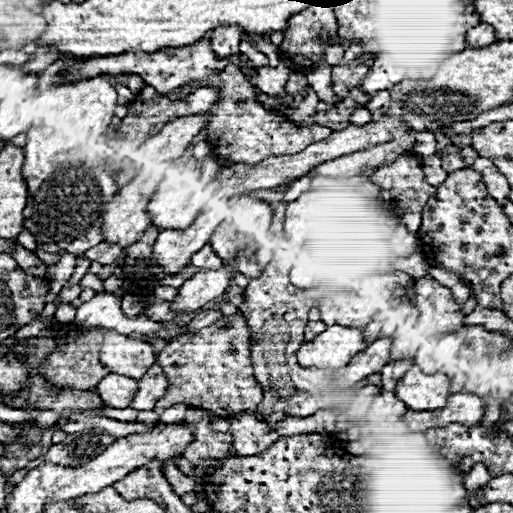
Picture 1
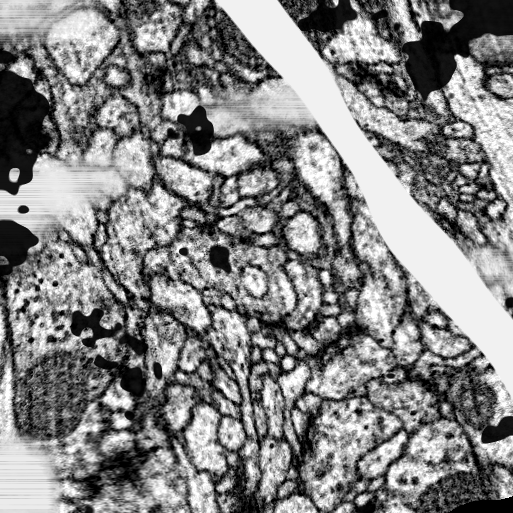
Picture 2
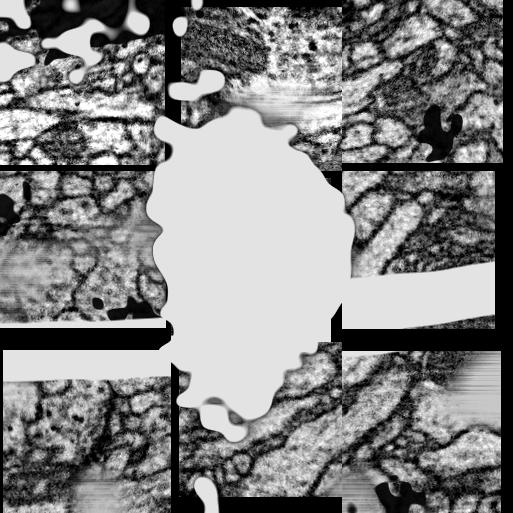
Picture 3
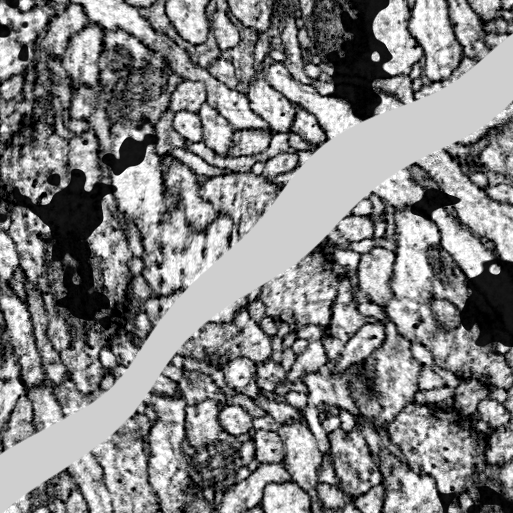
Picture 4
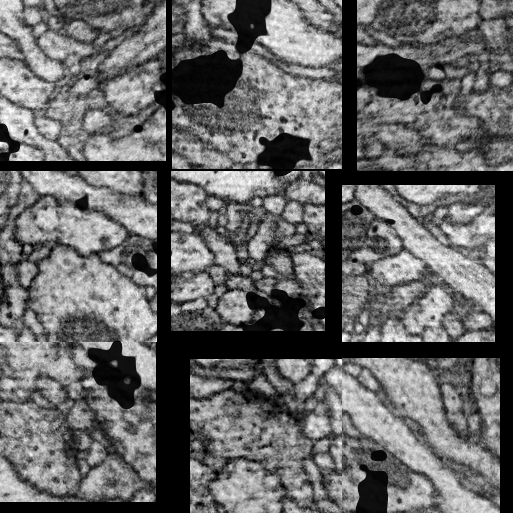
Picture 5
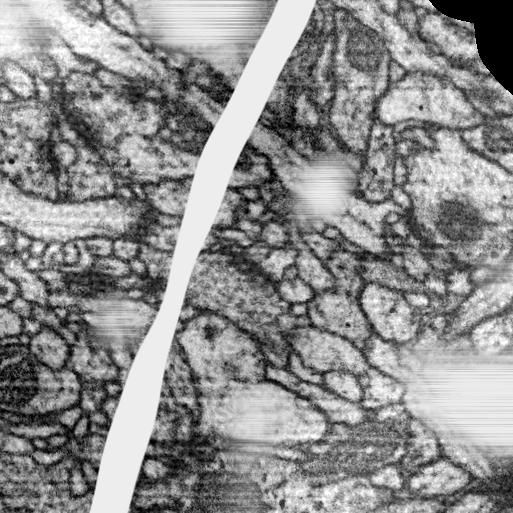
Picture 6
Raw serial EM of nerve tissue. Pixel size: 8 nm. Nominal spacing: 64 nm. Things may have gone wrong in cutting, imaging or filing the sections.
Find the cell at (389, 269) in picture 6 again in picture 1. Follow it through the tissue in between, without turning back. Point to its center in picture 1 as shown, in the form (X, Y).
(224, 242)

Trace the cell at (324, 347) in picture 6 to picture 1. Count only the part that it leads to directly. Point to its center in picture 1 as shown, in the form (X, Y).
(126, 356)

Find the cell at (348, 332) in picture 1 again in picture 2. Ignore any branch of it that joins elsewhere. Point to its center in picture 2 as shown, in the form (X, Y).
(183, 301)

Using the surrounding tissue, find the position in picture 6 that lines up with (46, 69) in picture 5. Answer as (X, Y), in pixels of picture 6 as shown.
(413, 293)

